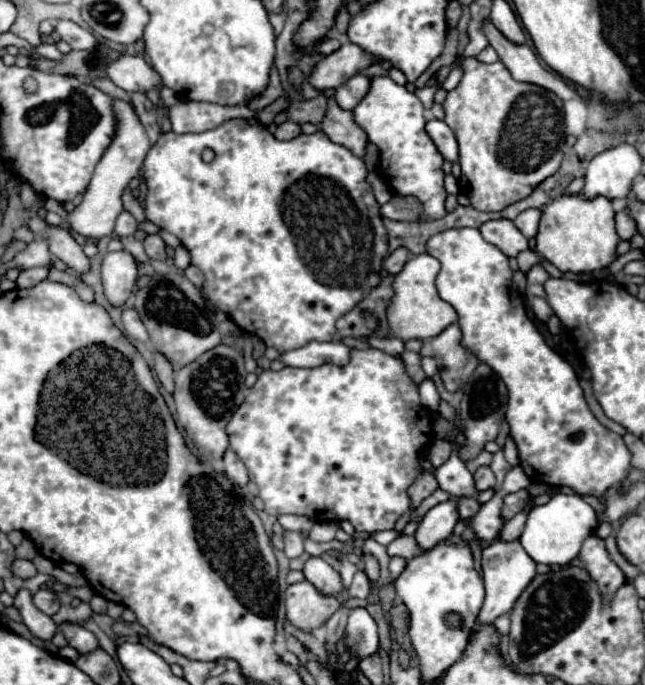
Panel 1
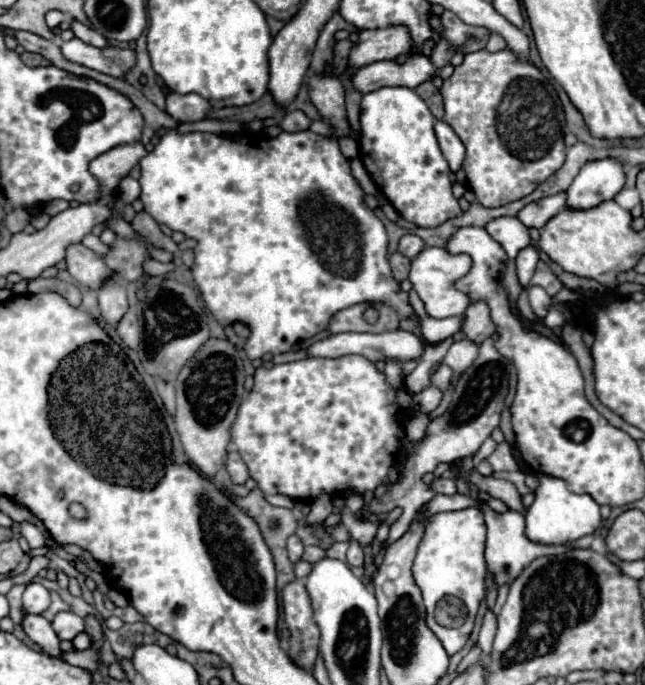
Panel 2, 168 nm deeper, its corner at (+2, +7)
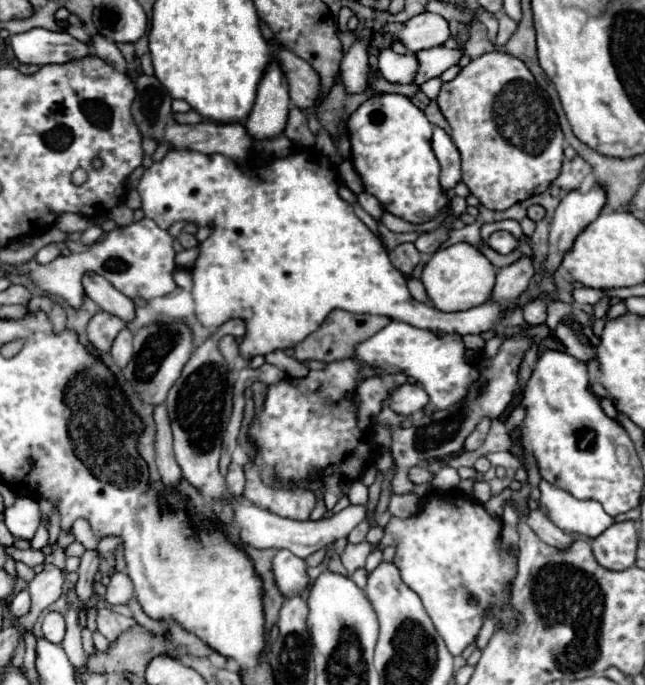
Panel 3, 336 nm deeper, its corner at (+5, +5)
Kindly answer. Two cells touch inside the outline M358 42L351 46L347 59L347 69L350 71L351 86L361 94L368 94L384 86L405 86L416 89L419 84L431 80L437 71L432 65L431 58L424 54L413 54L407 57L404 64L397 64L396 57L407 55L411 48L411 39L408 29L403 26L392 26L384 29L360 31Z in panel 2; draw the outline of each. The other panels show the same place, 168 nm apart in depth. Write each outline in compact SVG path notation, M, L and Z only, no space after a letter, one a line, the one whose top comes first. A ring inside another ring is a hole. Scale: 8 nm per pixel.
M403 26L362 30L359 34L358 42L351 46L347 59L350 72L374 62L396 60L398 55L410 52L411 39L408 29Z
M420 53L407 57L404 64L397 64L395 60L374 62L350 72L349 76L352 88L364 95L384 86L416 89L422 82L431 80L436 71L431 58Z

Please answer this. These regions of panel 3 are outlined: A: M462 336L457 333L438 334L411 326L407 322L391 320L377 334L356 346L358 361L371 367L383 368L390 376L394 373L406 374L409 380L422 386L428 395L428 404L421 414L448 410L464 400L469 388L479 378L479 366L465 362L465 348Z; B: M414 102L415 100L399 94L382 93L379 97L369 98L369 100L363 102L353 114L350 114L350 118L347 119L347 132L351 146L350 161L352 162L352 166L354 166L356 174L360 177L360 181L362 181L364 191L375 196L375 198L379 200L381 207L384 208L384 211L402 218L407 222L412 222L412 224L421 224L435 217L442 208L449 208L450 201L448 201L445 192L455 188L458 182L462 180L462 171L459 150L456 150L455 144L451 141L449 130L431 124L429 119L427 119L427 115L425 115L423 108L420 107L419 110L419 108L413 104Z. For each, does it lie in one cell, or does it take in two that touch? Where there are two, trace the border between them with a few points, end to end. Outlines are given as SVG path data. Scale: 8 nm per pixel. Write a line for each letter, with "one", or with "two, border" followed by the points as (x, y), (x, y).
A: one
B: two, border (434, 125), (431, 135), (431, 146), (439, 164), (439, 184), (445, 191)

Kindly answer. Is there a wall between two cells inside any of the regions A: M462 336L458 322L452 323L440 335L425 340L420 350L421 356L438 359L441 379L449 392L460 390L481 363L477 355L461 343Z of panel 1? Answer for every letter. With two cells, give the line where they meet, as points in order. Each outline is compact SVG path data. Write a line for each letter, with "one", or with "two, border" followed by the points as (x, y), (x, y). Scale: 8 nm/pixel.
A: one

